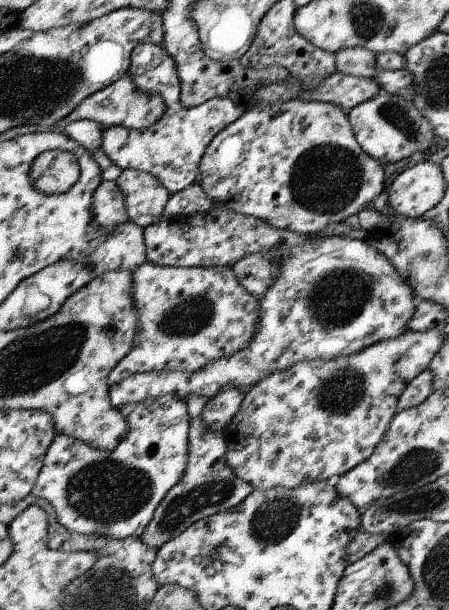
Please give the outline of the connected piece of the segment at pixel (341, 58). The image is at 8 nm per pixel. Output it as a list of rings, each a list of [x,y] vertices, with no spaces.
[[[353,47],[335,53],[336,69],[344,75],[375,77],[378,73],[377,54],[363,47]]]

